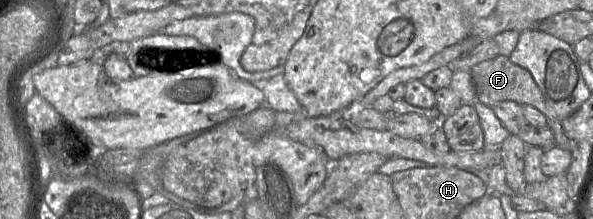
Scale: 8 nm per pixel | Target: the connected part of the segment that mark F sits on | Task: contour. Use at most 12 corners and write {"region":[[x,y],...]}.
{"region":[[509,57],[476,64],[469,71],[477,100],[533,106],[545,115],[555,145],[573,141],[548,107],[528,70]]}

